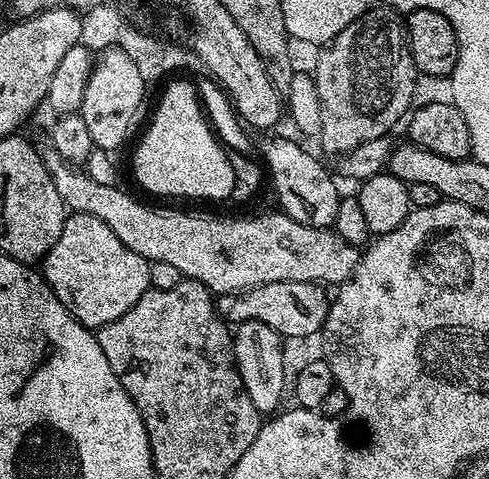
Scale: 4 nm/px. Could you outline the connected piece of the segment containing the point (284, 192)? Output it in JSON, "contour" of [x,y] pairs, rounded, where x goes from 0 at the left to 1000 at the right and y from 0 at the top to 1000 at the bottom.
{"contour":[[[552,292],[544,301],[542,349],[548,376],[560,382],[560,401],[569,407],[566,432],[605,463],[640,476],[675,476],[687,455],[695,399],[683,386],[675,359],[626,309],[601,317],[593,292]]]}

